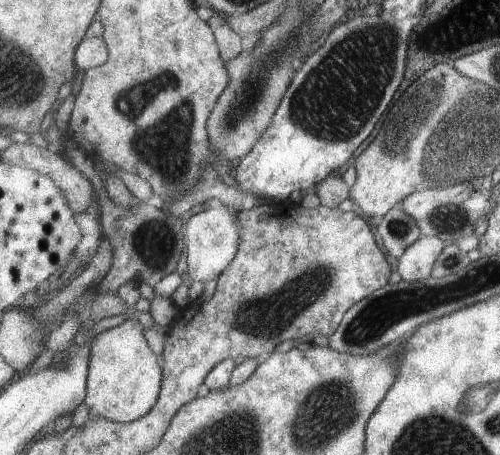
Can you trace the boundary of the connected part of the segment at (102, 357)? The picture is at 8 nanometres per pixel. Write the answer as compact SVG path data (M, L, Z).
M133 315L119 326L95 336L92 344L87 398L89 418L130 423L149 414L160 400L164 385L162 358L158 357L145 336L143 324Z

